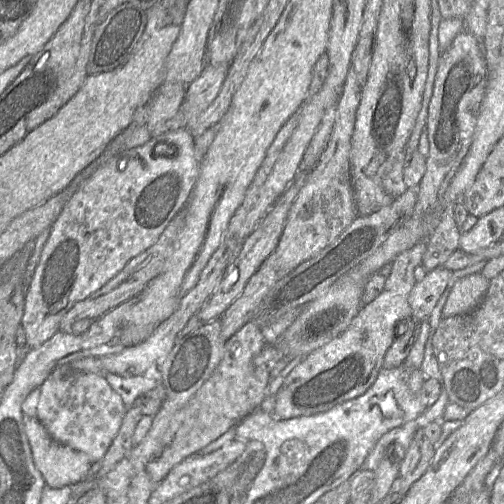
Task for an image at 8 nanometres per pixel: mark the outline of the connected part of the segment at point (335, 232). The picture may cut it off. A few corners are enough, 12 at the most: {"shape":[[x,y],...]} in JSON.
{"shape":[[352,65],[331,138],[274,252],[221,315],[227,341],[269,292],[356,219]]}

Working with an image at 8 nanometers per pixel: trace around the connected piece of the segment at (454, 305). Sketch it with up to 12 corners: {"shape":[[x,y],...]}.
{"shape":[[481,273],[458,280],[443,318],[474,311],[490,280]]}

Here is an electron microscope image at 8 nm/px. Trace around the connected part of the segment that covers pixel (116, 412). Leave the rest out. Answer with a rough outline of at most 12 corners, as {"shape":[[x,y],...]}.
{"shape":[[52,371],[36,417],[95,463],[127,407],[105,374]]}

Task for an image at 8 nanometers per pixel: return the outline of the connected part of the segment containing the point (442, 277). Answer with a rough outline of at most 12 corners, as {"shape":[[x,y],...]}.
{"shape":[[452,271],[419,274],[409,295],[412,316],[425,321]]}

